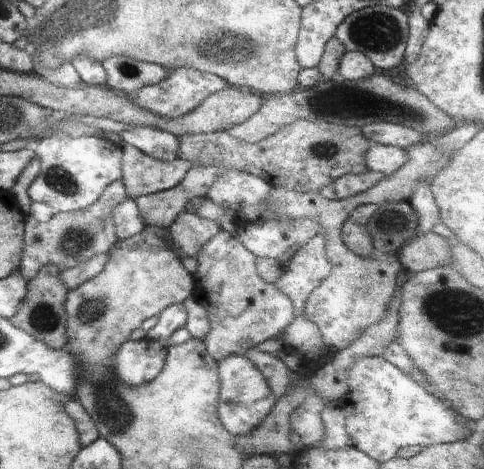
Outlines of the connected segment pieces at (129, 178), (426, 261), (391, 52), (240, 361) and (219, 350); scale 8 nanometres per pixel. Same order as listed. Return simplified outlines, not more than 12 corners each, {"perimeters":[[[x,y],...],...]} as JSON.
{"perimeters":[[[128,143],[122,182],[130,198],[174,188],[193,167],[154,160]],[[414,234],[400,248],[402,266],[418,272],[448,262],[438,234]],[[374,4],[349,14],[335,37],[376,68],[402,60],[402,10]],[[244,356],[218,364],[218,416],[246,436],[274,408],[266,378]],[[228,232],[196,254],[214,360],[276,336],[290,298]]]}

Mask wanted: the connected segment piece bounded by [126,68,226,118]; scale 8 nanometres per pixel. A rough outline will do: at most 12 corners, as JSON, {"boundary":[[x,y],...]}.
{"boundary":[[176,70],[158,86],[126,93],[158,116],[188,112],[226,82]]}

